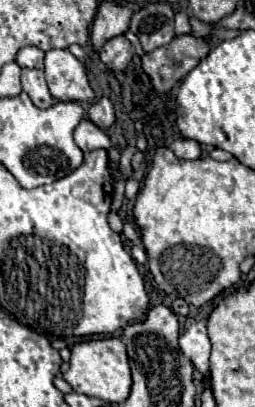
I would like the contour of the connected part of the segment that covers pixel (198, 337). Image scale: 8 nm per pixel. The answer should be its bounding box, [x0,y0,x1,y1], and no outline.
[180,320,212,378]

